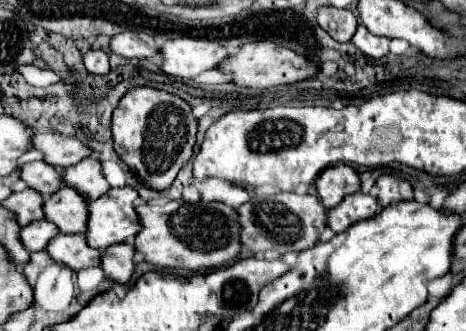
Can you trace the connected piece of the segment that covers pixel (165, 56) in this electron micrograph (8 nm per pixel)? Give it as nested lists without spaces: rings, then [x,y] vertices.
[[[179,35],[161,47],[161,71],[177,79],[191,79],[217,67],[217,63],[225,59],[225,53],[225,47],[215,40]]]

